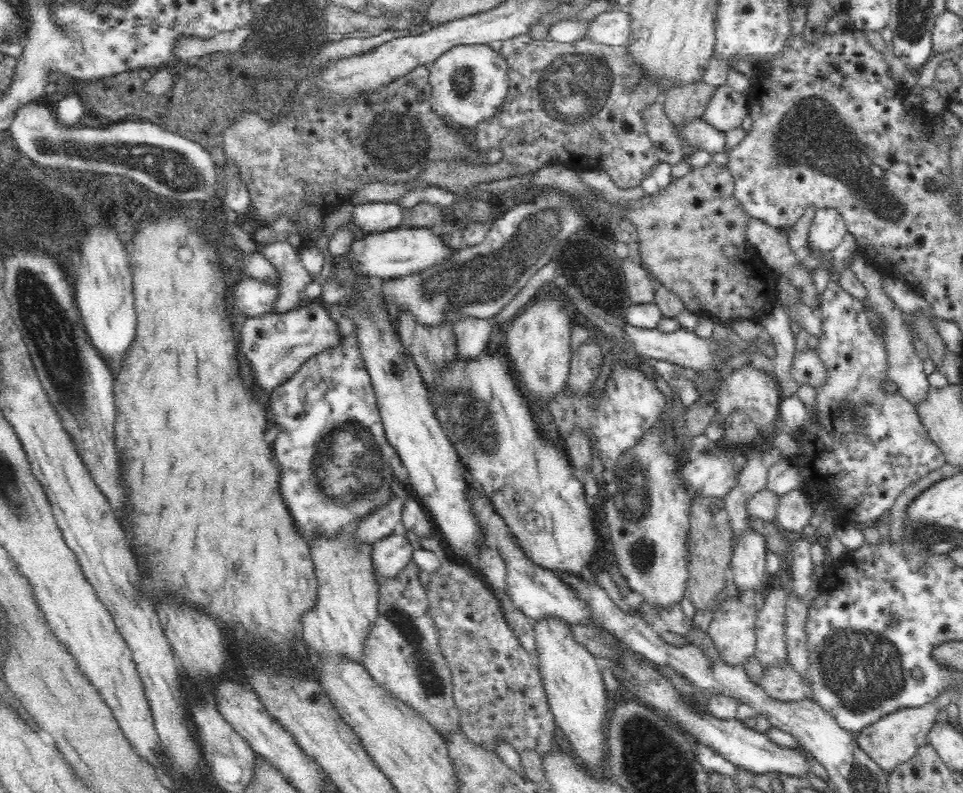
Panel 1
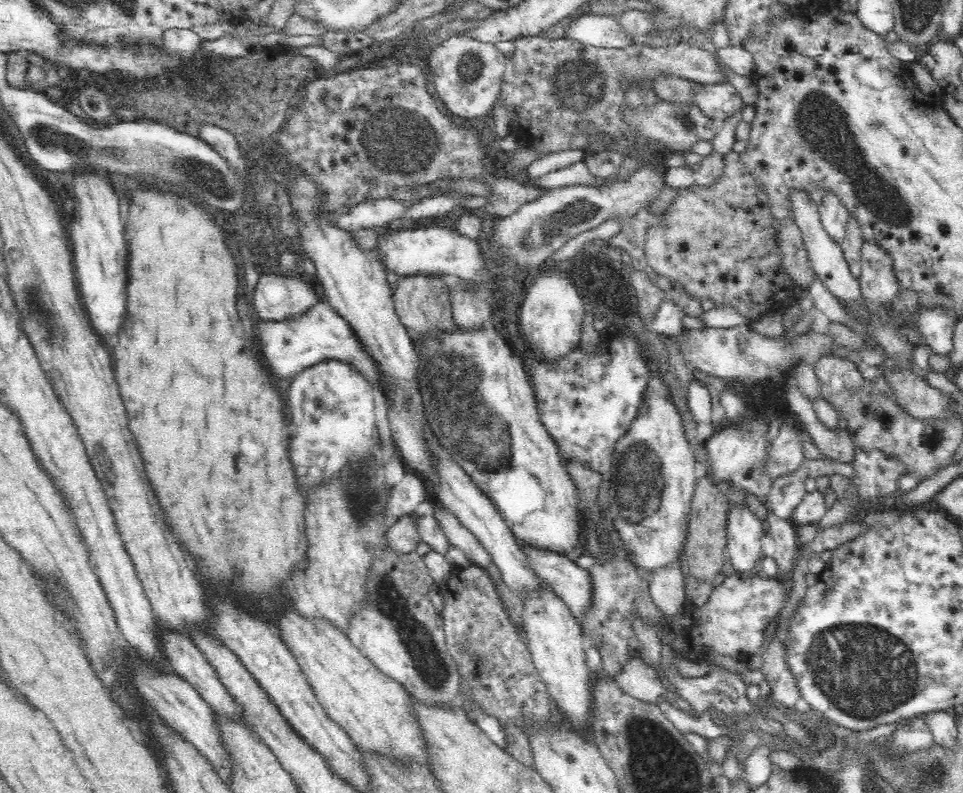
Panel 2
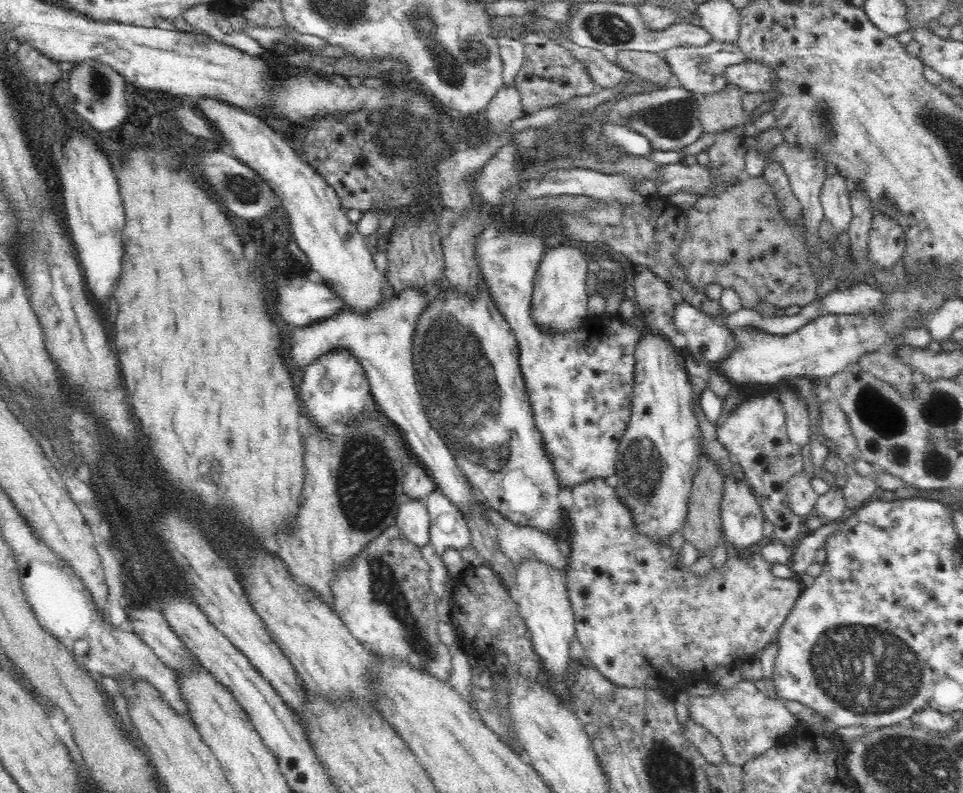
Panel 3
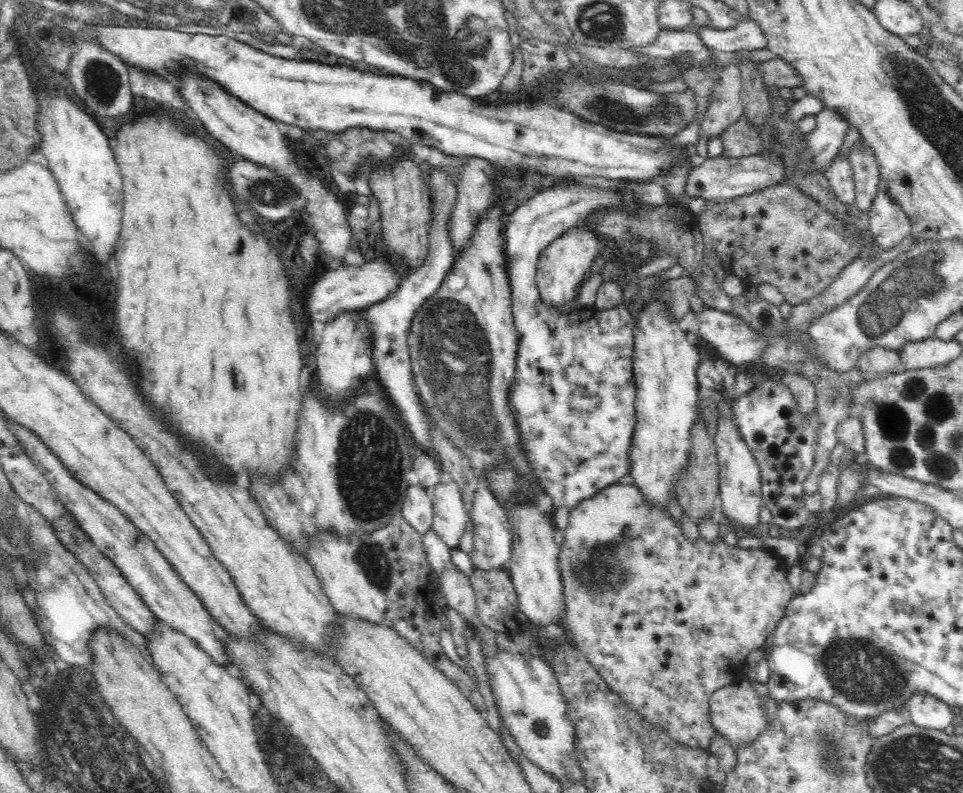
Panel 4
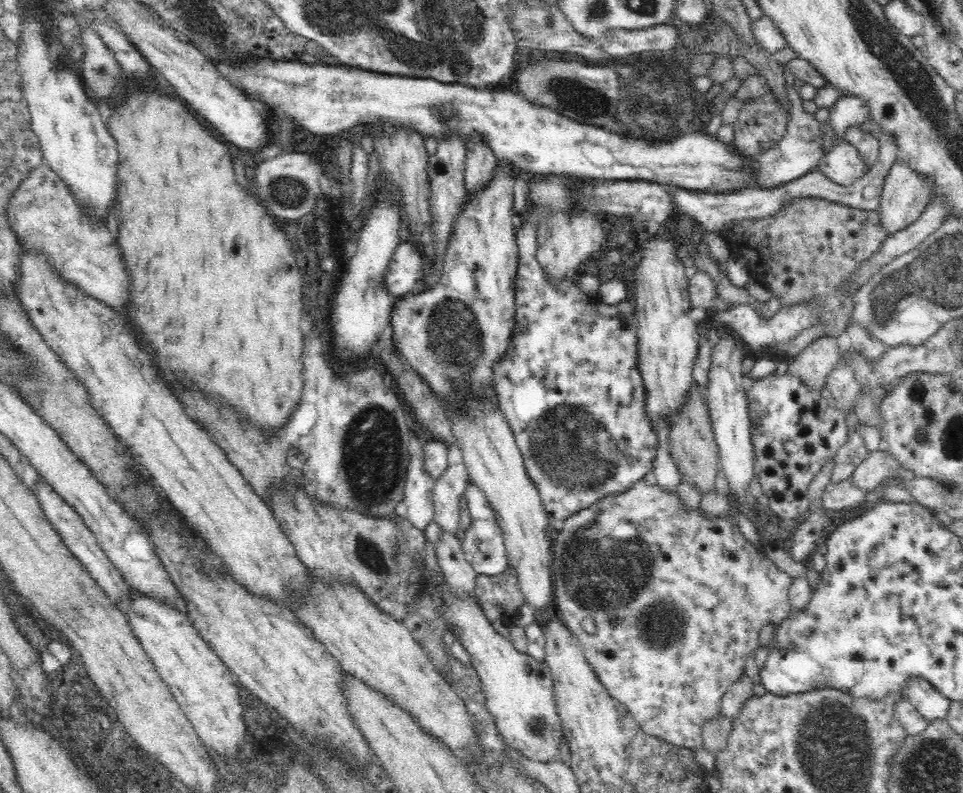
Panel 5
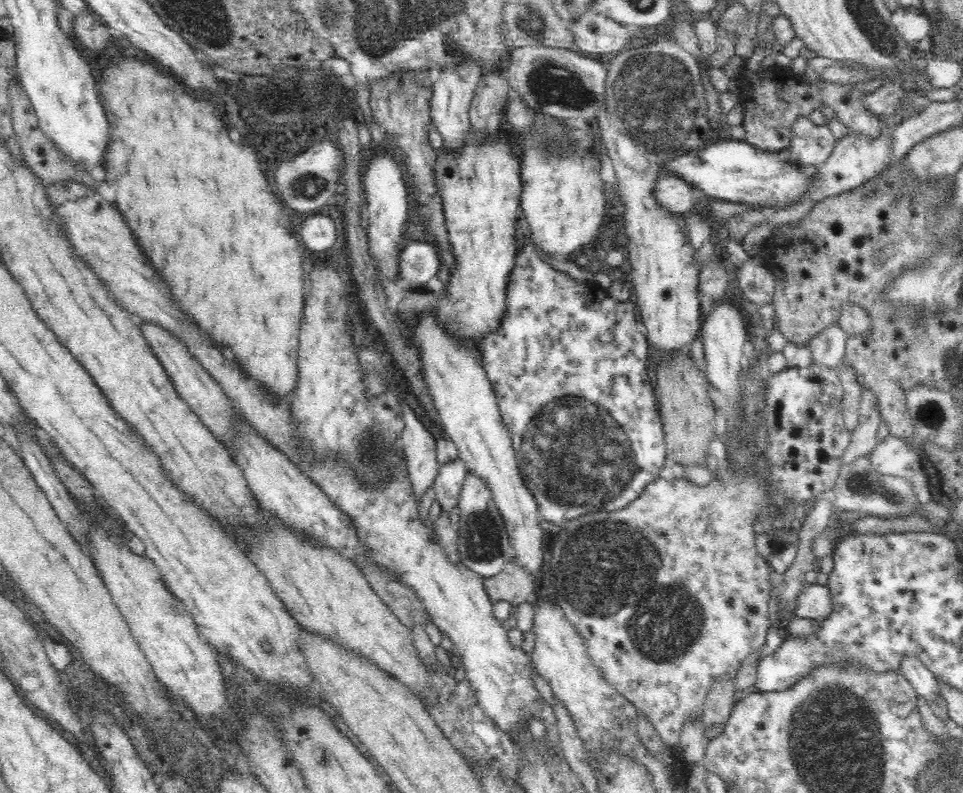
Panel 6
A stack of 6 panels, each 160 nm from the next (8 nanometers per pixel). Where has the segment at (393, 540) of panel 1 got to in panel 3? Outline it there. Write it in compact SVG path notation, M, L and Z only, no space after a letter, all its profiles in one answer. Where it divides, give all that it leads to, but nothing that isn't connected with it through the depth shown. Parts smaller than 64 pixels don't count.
M405 494L397 514L397 525L409 536L412 542L422 547L429 542L430 523L427 503Z

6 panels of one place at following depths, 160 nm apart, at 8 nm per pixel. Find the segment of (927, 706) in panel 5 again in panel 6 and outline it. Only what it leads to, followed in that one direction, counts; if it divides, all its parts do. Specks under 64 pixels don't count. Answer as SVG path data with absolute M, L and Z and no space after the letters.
M905 655L899 662L899 670L910 680L918 695L922 694L930 699L937 694L939 687L935 675L918 655Z

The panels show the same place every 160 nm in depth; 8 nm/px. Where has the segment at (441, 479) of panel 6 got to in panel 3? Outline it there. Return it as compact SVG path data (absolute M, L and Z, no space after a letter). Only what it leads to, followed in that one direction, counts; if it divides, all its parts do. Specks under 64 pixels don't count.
M440 487L428 494L426 503L429 510L429 542L434 544L435 552L445 556L450 550L458 552L471 544L462 509Z

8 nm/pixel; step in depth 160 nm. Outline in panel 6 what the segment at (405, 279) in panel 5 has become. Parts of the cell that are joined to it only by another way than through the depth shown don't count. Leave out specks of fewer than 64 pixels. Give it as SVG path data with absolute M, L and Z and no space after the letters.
M406 240L405 247L401 249L398 263L400 266L400 275L412 284L426 284L430 282L432 278L438 277L440 272L440 264L442 259L438 248L434 244L428 244L428 242L414 242L414 244L408 244Z

